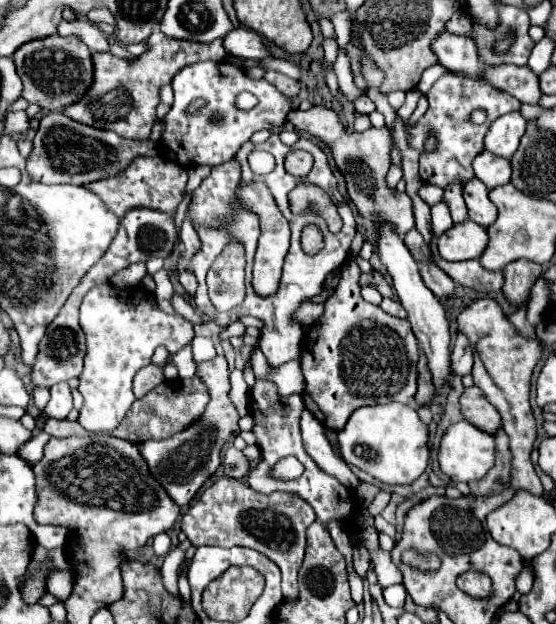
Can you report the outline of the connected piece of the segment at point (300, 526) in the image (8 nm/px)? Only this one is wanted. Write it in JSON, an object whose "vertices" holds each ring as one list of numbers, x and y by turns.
{"vertices":[[224,477,210,485,188,509,182,517,182,531,194,547,242,545,264,553,282,569,284,601,292,601,298,599,298,569,304,559,306,529,314,521,314,509,310,509,310,505,306,505,300,497,294,497,294,493,274,491,270,495,262,495,250,489,244,481]]}

